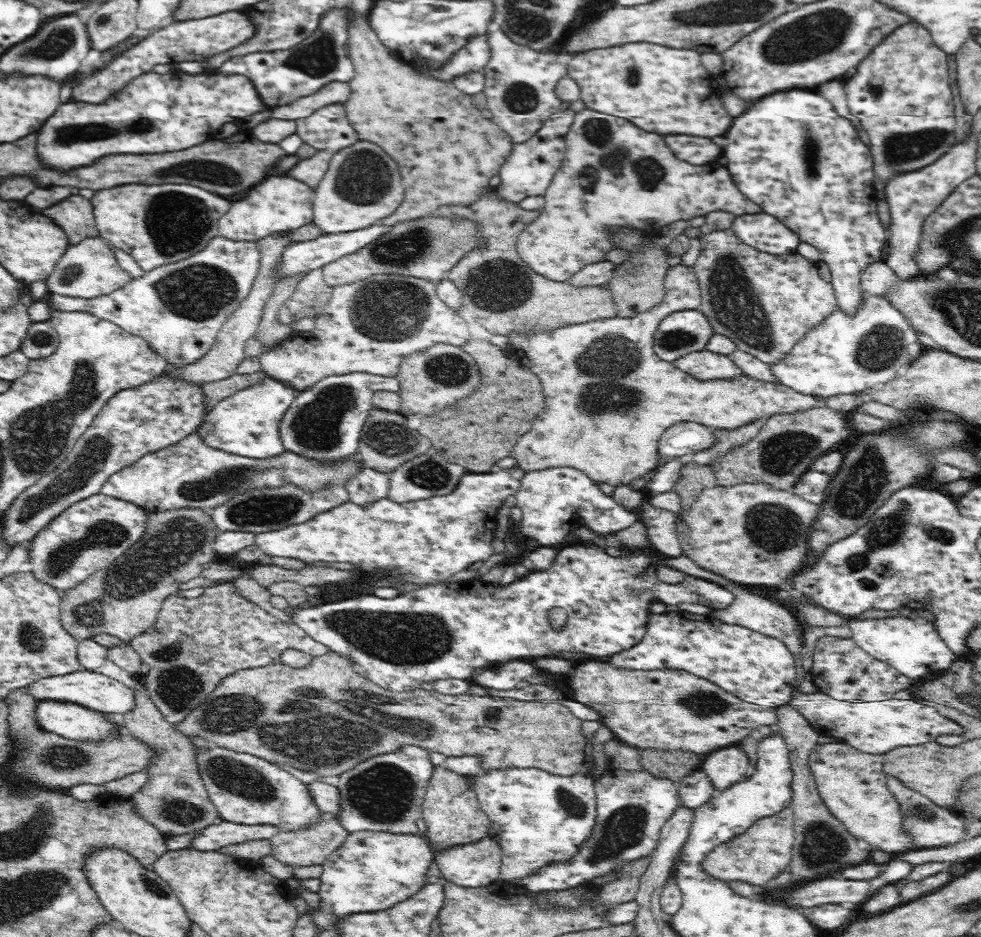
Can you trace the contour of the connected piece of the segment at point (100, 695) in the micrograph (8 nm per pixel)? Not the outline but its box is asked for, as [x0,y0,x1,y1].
[28,671,135,715]

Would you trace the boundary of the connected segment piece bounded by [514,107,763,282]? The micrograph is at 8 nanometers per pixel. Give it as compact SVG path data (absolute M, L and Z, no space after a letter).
M588 107L579 110L574 116L574 122L565 136L565 155L561 160L561 165L558 170L554 173L551 178L550 184L543 194L544 197L544 210L541 214L529 224L529 226L523 231L515 240L516 250L519 254L519 259L524 266L530 266L538 275L544 276L546 279L556 281L556 282L566 282L572 274L576 274L589 266L590 264L595 264L598 262L605 262L607 260L608 252L612 251L615 247L615 242L611 240L612 233L616 230L626 230L632 229L636 230L636 233L642 233L644 230L648 230L650 226L655 228L655 231L659 233L666 226L672 223L684 222L685 224L695 217L707 217L718 211L725 211L731 213L732 215L746 215L746 214L756 214L763 211L762 206L752 202L752 200L747 199L741 192L736 188L736 184L732 182L730 174L726 168L712 168L712 166L692 166L692 164L686 164L686 162L680 162L676 160L666 144L662 142L662 137L659 134L654 134L654 132L646 132L642 128L634 125L628 119L623 119L622 117L617 117L614 115L606 115L599 113L594 109Z

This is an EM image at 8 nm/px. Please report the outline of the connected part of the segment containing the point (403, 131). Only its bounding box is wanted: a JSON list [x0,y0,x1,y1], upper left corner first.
[344,14,513,228]

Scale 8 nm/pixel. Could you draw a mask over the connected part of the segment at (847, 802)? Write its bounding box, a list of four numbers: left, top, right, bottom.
[808,742,918,854]

